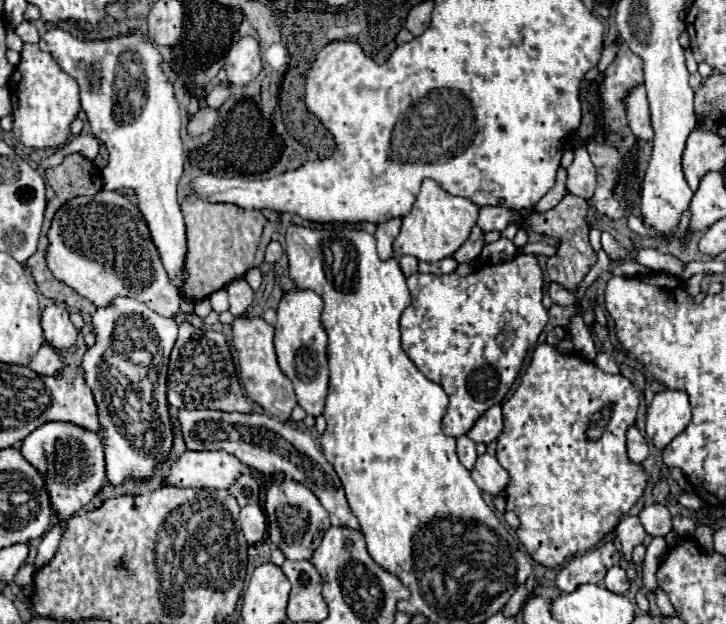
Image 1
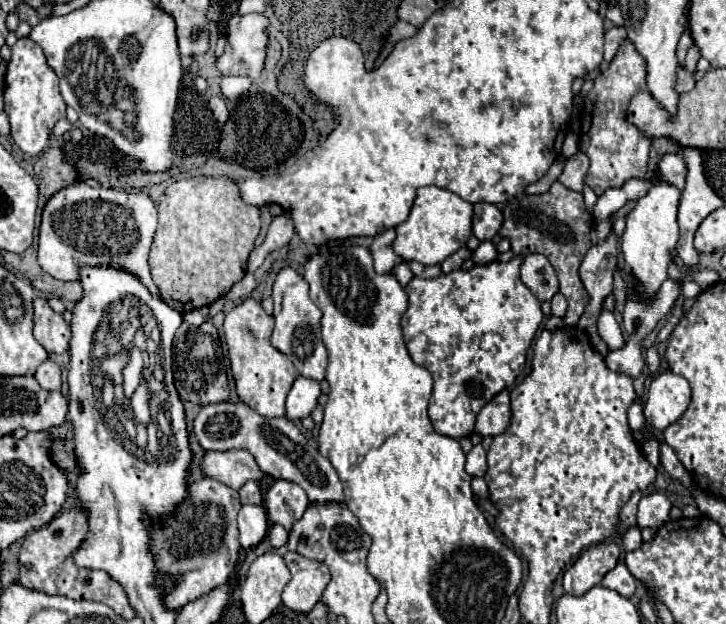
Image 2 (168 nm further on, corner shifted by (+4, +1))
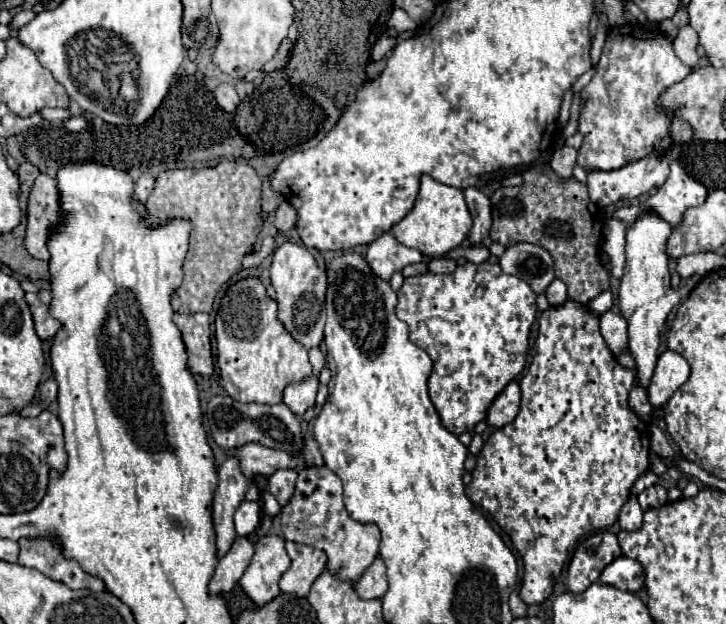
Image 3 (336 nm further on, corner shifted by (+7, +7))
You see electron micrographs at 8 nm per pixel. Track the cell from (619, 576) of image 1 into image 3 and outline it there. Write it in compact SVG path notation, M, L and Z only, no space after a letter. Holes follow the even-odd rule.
M619 556L601 572L599 582L615 586L625 592L637 592L645 582L645 574L643 574L643 568L639 562Z

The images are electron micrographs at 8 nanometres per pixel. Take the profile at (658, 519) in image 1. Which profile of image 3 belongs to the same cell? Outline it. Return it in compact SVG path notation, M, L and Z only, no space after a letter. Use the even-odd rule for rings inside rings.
M659 484L651 486L651 488L645 488L639 496L637 496L639 504L641 504L641 510L647 512L649 508L661 508L661 504L667 504L667 490Z

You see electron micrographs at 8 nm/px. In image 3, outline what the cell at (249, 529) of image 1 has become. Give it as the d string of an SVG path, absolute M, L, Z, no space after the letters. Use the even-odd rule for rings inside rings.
M241 502L235 512L235 530L239 536L249 536L261 522L261 504L259 502Z

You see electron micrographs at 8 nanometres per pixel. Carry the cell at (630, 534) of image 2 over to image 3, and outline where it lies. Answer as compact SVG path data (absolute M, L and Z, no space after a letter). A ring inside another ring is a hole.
M631 496L623 508L621 508L621 514L619 514L619 524L621 524L621 530L627 530L627 532L635 532L637 528L641 528L643 524L643 510L637 502L635 496Z

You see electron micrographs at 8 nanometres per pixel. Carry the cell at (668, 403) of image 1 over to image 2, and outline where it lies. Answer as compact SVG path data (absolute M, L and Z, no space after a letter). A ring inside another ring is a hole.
M672 370L660 372L648 390L644 404L644 416L648 424L662 432L666 426L674 424L690 402L690 384L684 376L674 374Z

